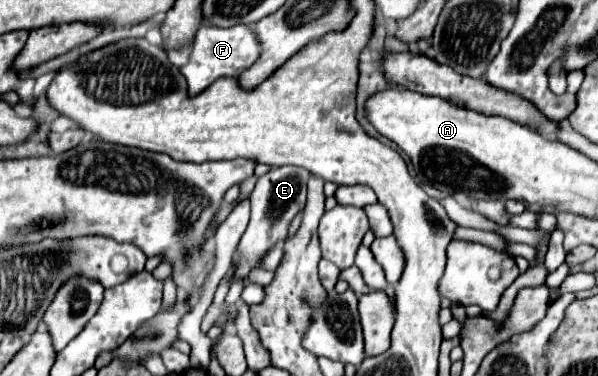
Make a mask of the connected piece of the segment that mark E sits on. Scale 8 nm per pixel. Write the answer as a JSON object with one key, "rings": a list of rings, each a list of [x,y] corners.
{"rings":[[[284,165],[284,167],[274,167],[272,171],[268,171],[266,175],[262,175],[258,179],[258,183],[256,183],[252,195],[250,195],[250,201],[252,201],[250,223],[248,223],[248,227],[246,227],[238,247],[236,247],[234,259],[232,259],[232,269],[230,269],[232,279],[242,279],[244,283],[248,283],[250,271],[252,269],[260,269],[264,255],[278,241],[284,241],[288,237],[290,223],[294,221],[294,217],[306,205],[306,183],[308,183],[308,177],[310,177],[310,173],[306,169]]]}

